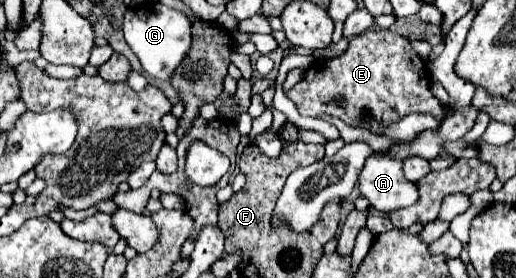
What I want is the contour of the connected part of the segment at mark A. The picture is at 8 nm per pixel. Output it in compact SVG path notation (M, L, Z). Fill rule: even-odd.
M382 154L368 158L358 188L378 212L392 212L418 202L418 186L404 178L402 164Z

